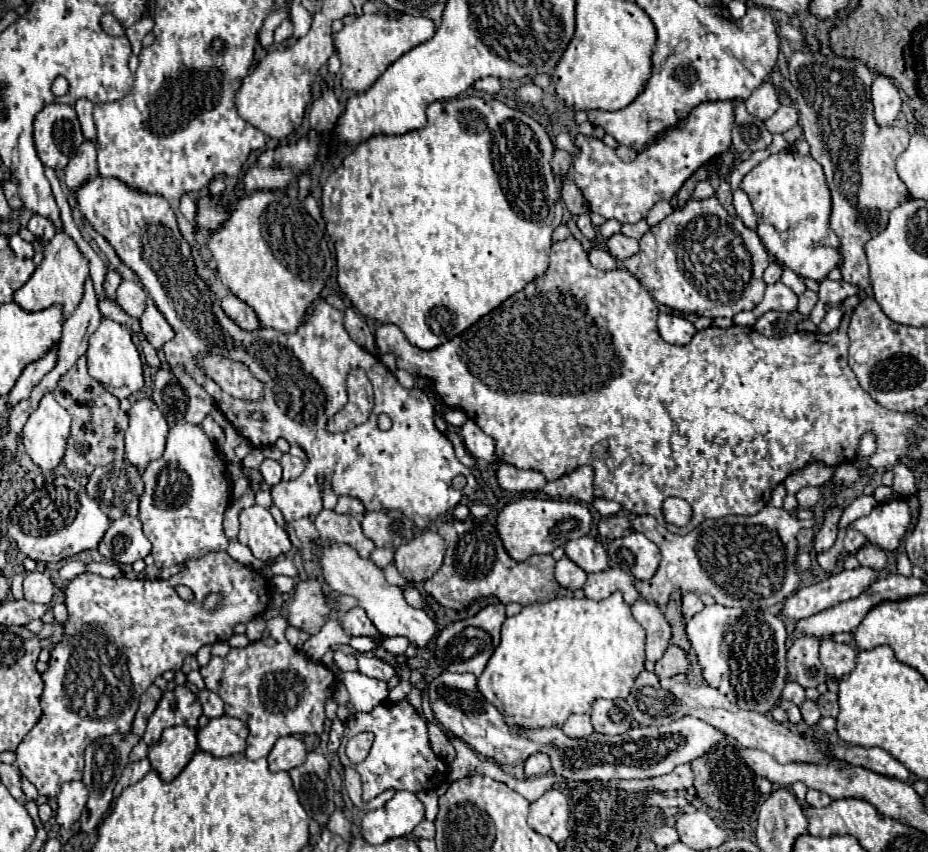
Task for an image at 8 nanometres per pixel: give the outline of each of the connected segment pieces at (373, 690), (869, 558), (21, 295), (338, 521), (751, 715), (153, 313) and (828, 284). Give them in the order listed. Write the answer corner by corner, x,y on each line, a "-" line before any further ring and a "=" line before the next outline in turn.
334,669
336,677
346,685
350,693
350,703
356,711
372,711
376,705
384,703
388,697
388,685
380,679
370,679
360,673
348,673
=
866,543
864,547
858,549
856,559
860,561
862,567
870,567
870,569
876,569
876,571
886,567
886,551
876,547
876,545
870,545
870,543
=
58,231
54,235
54,239
48,243
48,247
44,251
44,261
40,263
40,267
36,269
32,279
28,279
28,283
14,293
14,303
20,305
28,313
36,313
36,311
44,311
52,305
60,305
64,317
68,319
68,315
72,315
72,311
78,307
78,303
82,299
86,277
88,277
86,259
78,251
76,243
64,231
=
322,511
314,521
318,535
324,543
346,543
358,551
360,557
368,557
374,551
374,543
362,533
360,519
354,515
340,515
336,511
=
642,671
626,699
632,707
632,717
640,725
664,725
685,715
696,717
712,727
724,731
732,739
736,739
742,747
752,747
770,753
778,763
790,761
826,761
828,755
820,753
820,749
810,741
802,739
792,727
776,723
772,717
760,715
756,711
740,709
732,703
726,695
712,689
710,685
696,685
696,683
678,683
676,679
660,679
650,671
=
148,301
148,307
146,307
144,315
140,317
140,325
142,325
142,333
146,335
148,343
154,349
162,349
174,337
172,327
166,323
164,315
156,309
156,305
152,301
=
824,279
820,283
820,291
818,291
820,299
818,299
814,311
810,313
810,319
818,325
822,321
822,317
824,317
824,311
826,311
826,305
828,303
842,303
846,297
858,295
858,291
860,289
856,285
850,285
846,281
830,281
830,279

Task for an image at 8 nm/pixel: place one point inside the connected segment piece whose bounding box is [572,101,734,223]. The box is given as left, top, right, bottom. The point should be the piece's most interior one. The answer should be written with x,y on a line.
626,192

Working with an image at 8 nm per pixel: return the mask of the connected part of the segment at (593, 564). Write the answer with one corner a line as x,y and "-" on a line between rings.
580,537
566,543
566,557
570,557
586,573
598,573
608,569
608,553
594,537

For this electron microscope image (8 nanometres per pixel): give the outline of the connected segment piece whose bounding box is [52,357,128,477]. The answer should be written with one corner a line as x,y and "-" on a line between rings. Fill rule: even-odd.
80,357
68,373
60,377
52,395
72,415
72,433
64,455
64,463
72,473
88,477
94,467
124,459
124,431
128,427
128,417
120,411
118,399
108,395
108,391
88,375
84,357

